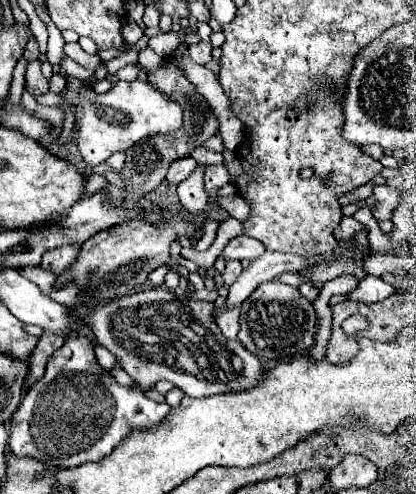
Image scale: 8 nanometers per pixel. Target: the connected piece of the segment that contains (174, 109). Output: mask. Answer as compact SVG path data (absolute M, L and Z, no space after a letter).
M135 79L131 83L117 81L113 89L103 95L97 95L93 89L81 89L79 93L67 91L67 101L73 105L81 99L81 111L75 111L75 143L89 165L105 163L111 153L127 151L131 145L145 137L155 135L171 135L183 127L183 113L179 101L167 97L163 91L153 87L143 79Z

